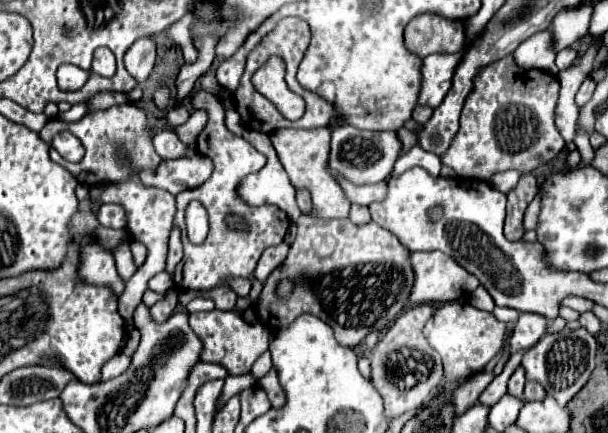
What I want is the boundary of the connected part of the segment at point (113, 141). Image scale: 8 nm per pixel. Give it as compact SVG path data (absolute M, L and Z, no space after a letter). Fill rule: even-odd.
M120 105L120 107L112 107L108 111L96 111L92 115L82 117L76 123L68 123L66 131L76 135L82 141L82 145L86 147L84 159L80 163L68 163L54 149L50 149L50 157L56 163L62 163L74 177L80 179L80 183L84 183L88 187L124 181L130 173L140 173L144 169L154 170L162 161L152 147L150 119L136 105ZM116 153L126 153L126 157L128 157L126 165L122 165L122 161Z

